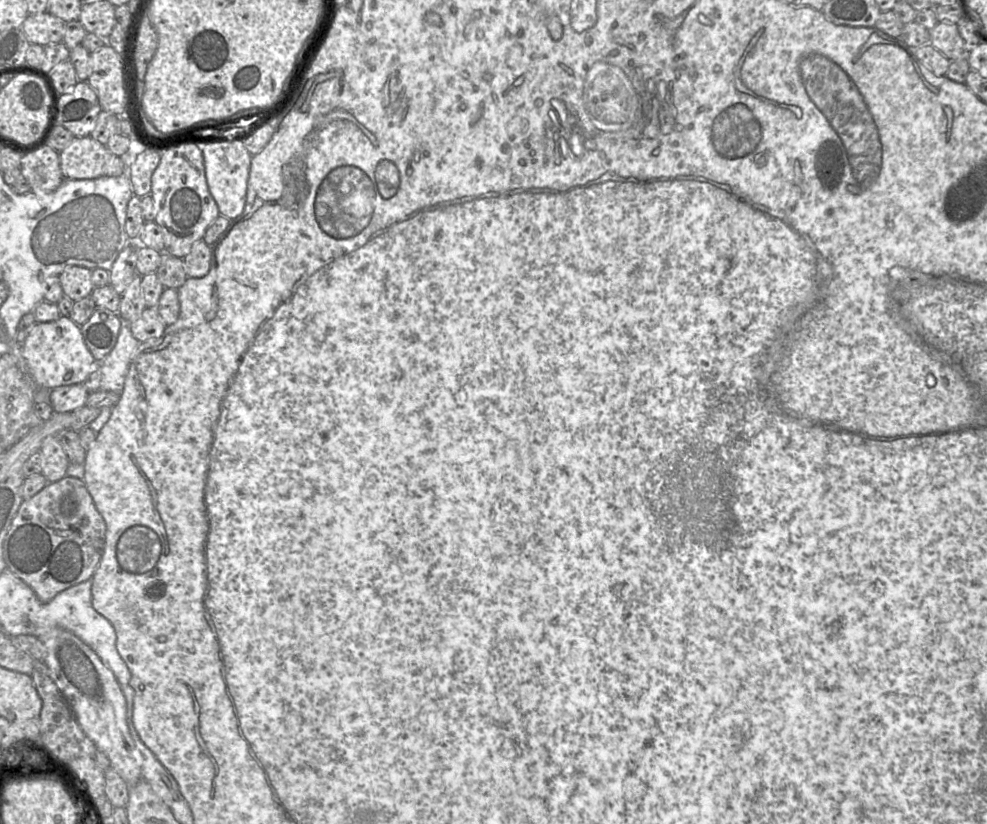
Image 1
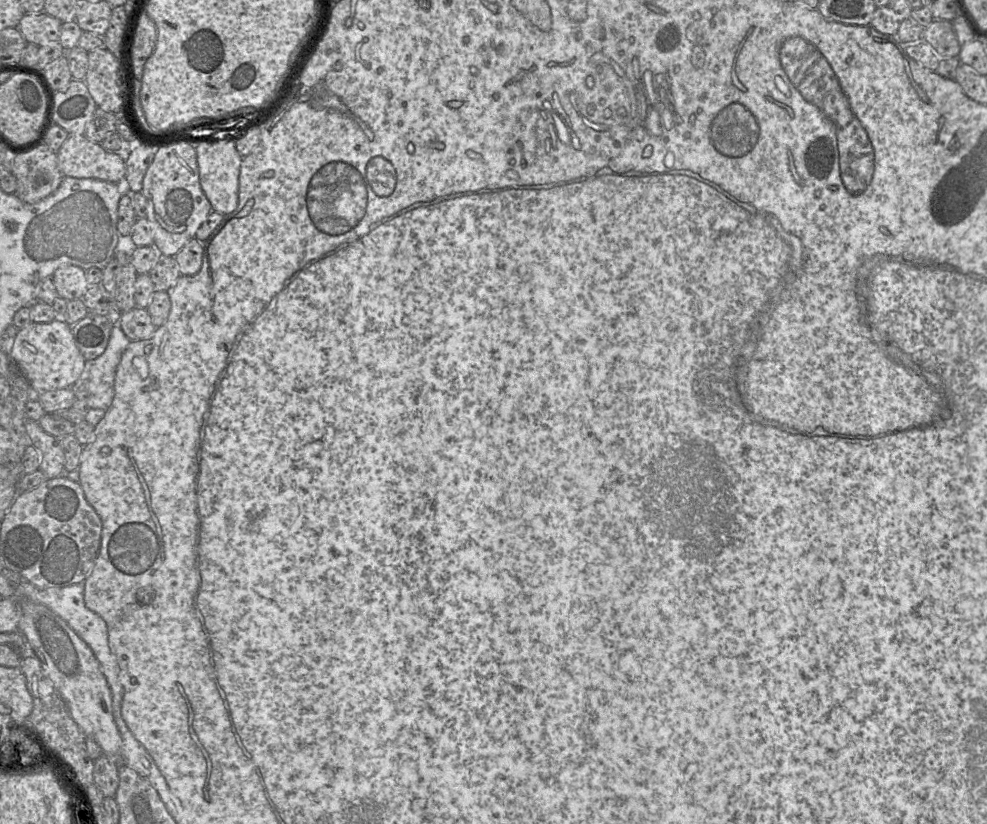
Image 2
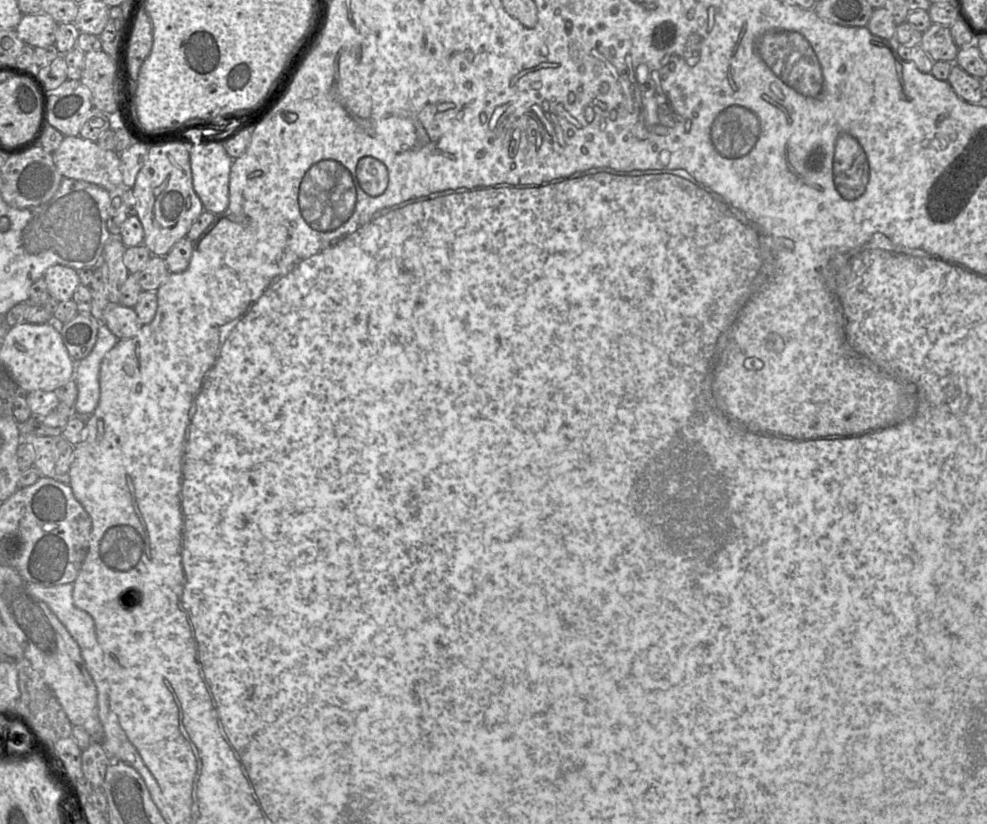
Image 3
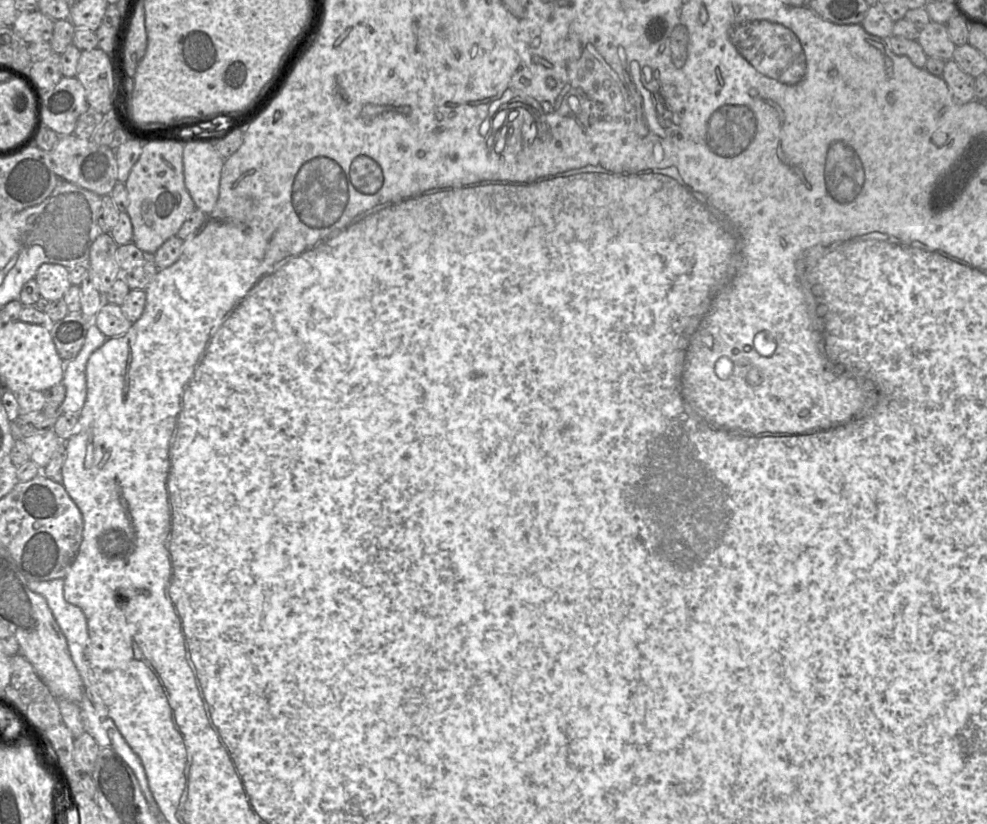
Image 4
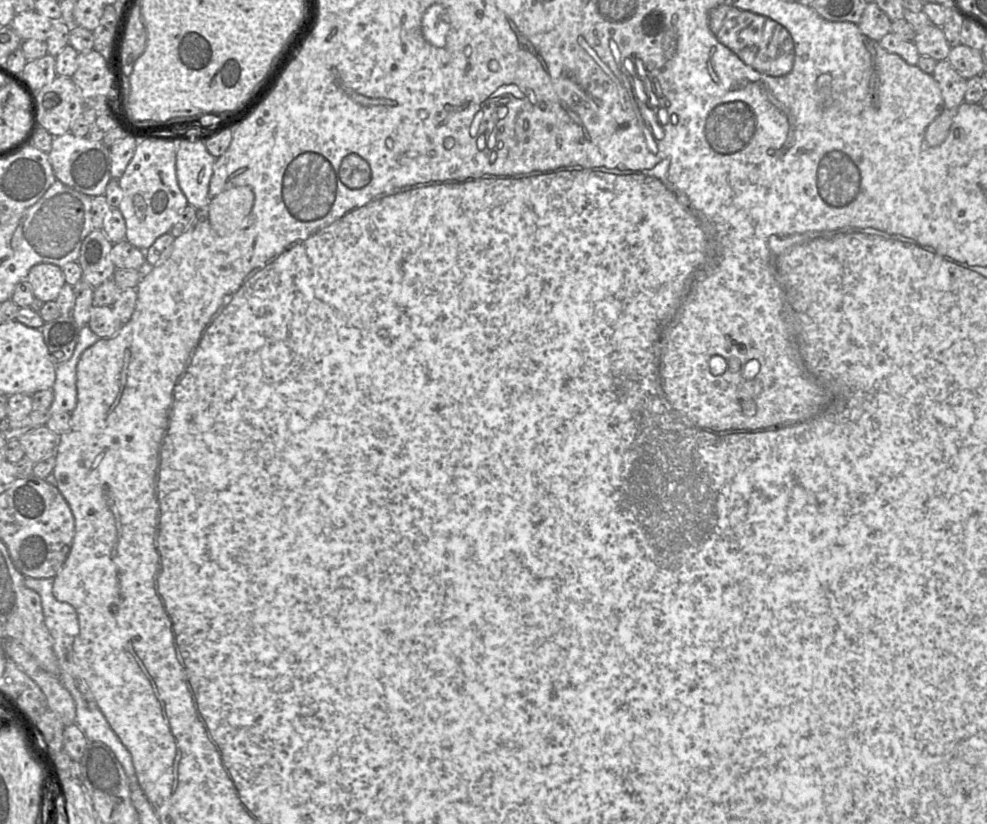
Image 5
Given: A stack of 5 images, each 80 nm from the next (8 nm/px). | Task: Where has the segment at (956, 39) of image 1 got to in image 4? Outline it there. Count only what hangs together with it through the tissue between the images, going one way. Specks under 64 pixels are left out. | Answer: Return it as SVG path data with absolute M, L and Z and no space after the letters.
M932 21L920 30L917 41L928 58L943 61L951 60L957 47L949 36L946 24Z

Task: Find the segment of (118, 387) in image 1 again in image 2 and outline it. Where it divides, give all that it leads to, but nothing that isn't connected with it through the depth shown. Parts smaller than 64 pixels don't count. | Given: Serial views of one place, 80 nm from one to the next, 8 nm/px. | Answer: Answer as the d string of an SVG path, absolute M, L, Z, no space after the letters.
M114 325L103 355L88 363L87 409L110 408L114 398L116 369L130 343L121 328Z

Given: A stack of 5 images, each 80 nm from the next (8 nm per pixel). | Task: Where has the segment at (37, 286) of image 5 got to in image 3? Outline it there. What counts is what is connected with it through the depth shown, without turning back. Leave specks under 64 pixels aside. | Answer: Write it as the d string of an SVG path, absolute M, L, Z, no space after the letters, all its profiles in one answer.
M63 265L50 266L43 279L50 296L59 302L71 300L80 285L77 270Z

